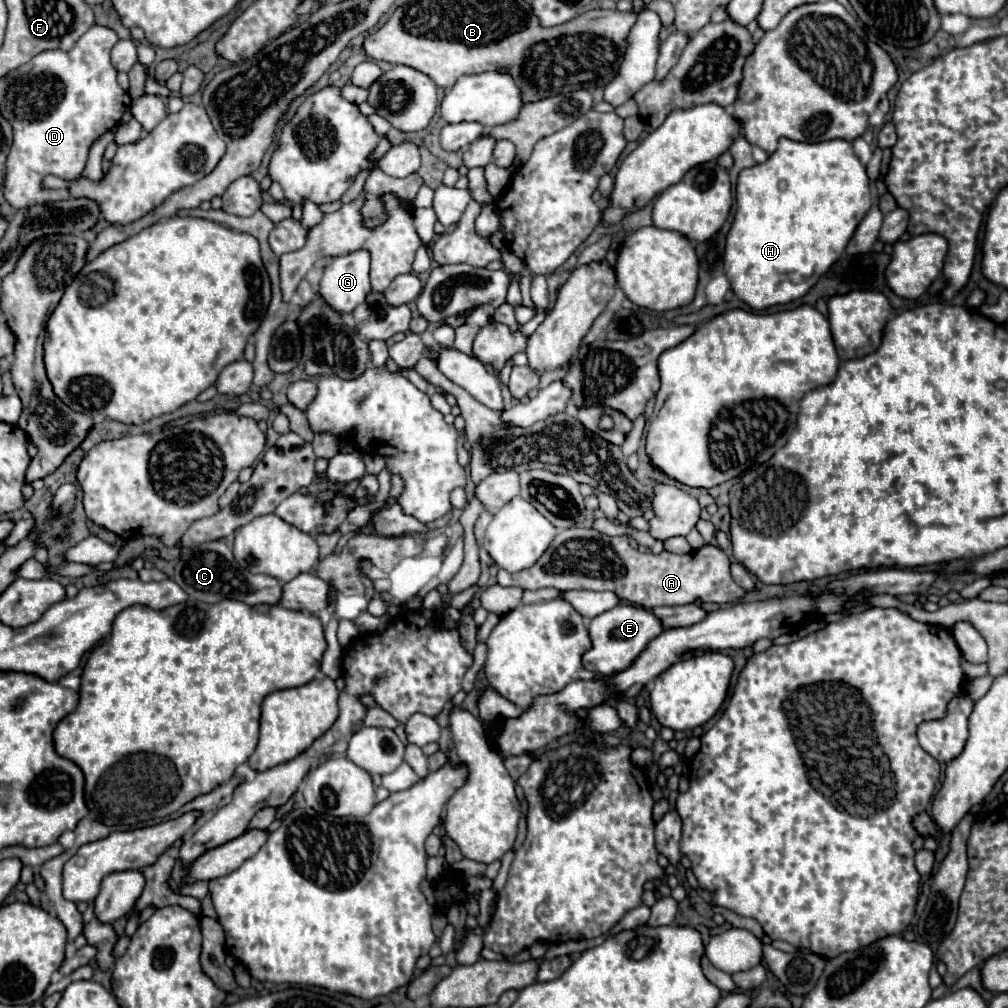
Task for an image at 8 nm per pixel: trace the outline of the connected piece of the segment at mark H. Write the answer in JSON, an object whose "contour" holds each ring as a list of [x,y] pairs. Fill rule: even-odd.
{"contour":[[[781,138],[777,150],[767,158],[767,162],[739,172],[735,198],[737,210],[727,234],[723,258],[725,274],[733,284],[735,296],[755,310],[787,304],[805,296],[807,290],[833,266],[833,262],[839,260],[857,224],[871,208],[869,176],[865,166],[855,156],[851,142],[841,138],[819,144]]]}

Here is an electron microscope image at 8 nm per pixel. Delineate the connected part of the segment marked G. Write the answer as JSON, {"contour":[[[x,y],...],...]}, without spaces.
{"contour":[[[365,250],[333,258],[319,284],[319,294],[341,314],[353,312],[369,292],[369,254]]]}

